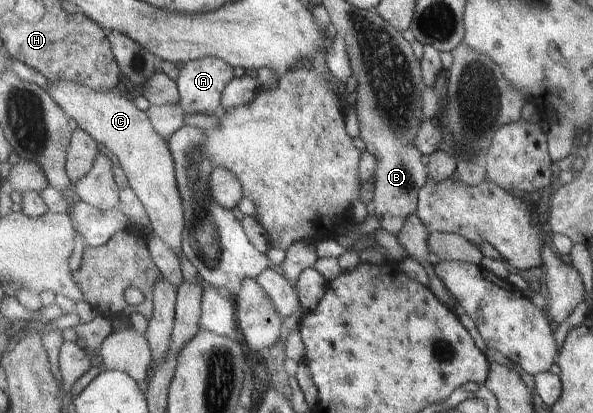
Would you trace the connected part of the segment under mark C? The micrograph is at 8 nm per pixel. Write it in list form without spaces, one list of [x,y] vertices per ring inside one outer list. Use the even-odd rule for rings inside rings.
[[[65,80],[49,82],[49,88],[49,93],[69,117],[76,121],[77,127],[87,131],[96,142],[102,143],[116,155],[128,175],[131,187],[148,211],[152,231],[171,247],[179,260],[183,259],[186,219],[178,187],[176,163],[168,142],[156,130],[148,112],[144,112],[134,101],[123,97],[116,90],[100,92]]]

